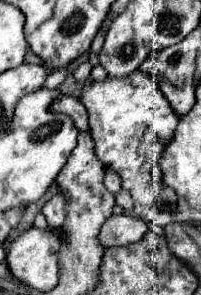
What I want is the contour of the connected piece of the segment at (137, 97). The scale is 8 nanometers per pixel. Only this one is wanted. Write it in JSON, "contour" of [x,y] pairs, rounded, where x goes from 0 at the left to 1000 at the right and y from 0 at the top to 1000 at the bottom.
{"contour":[[[697,234],[617,268],[527,268],[517,281],[428,288],[408,308],[408,349],[438,376],[438,417],[478,492],[478,532],[507,546],[507,492],[517,492],[517,532],[527,532],[517,559],[557,580],[687,573],[706,559],[687,498],[726,437],[746,437],[766,417],[816,417],[816,458],[846,471],[856,444],[886,424],[886,390],[786,302],[776,275],[716,254],[716,241]]]}

